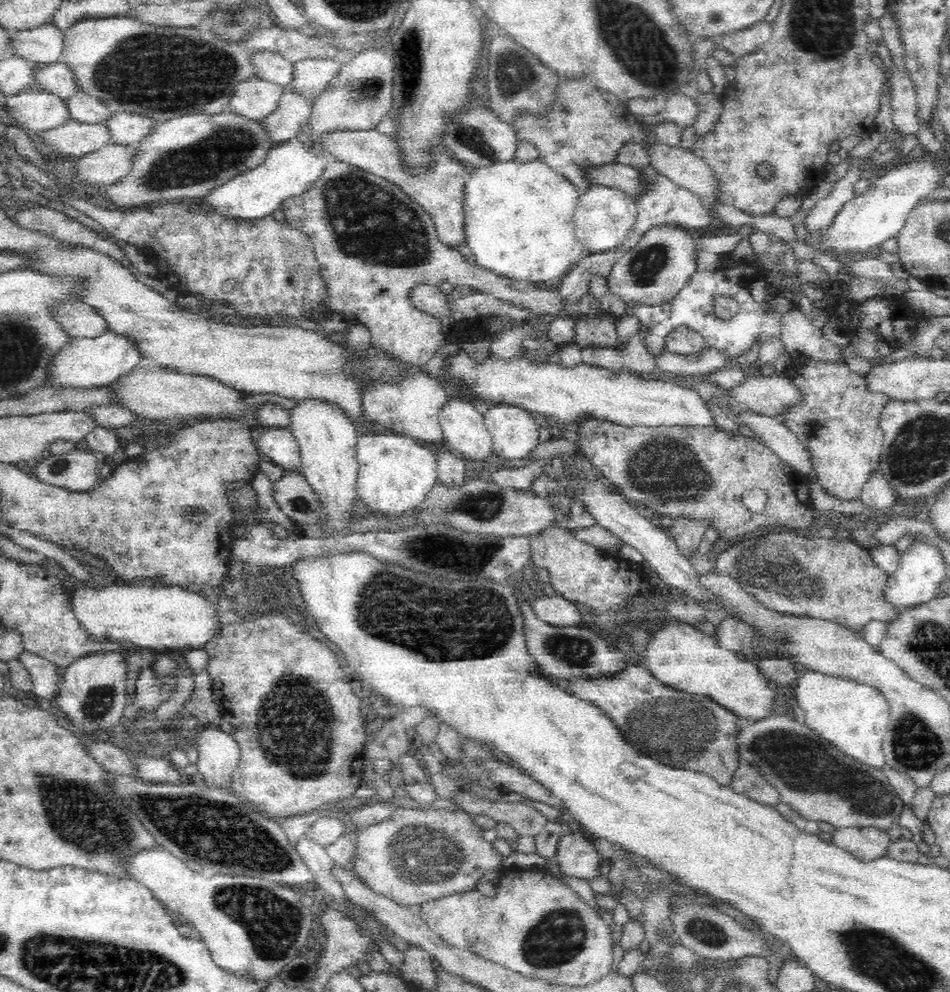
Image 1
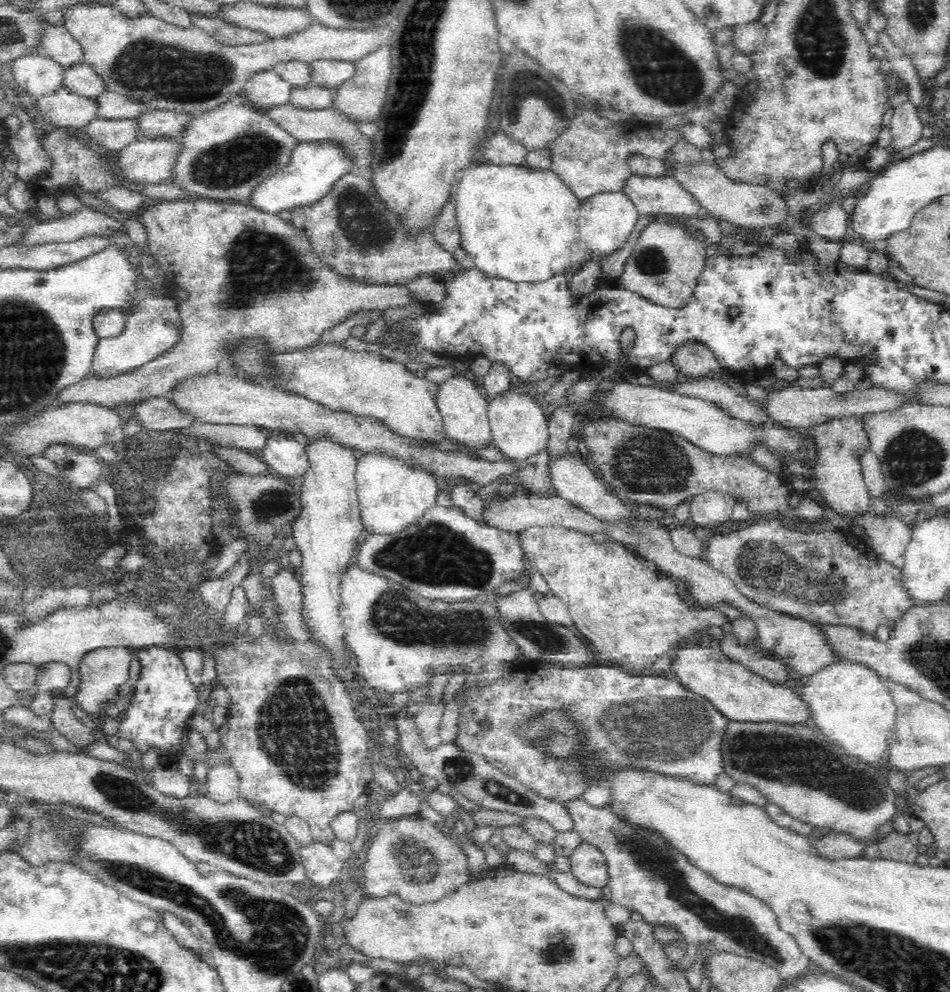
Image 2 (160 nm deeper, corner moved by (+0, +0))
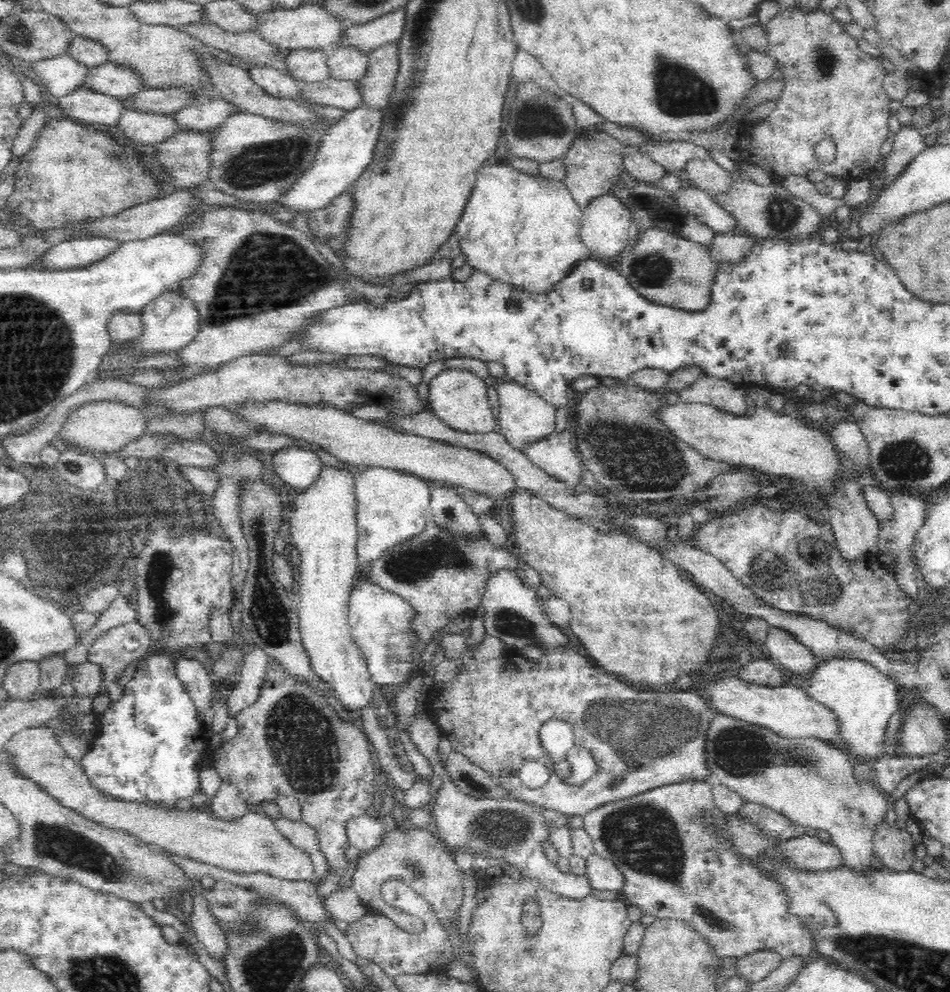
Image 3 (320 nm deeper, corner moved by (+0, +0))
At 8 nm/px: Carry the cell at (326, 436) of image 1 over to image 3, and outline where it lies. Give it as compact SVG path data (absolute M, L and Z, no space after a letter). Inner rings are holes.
M322 464L317 479L298 491L298 497L291 505L292 544L299 550L301 560L296 569L300 572L297 614L301 640L314 671L336 688L342 706L357 718L360 707L368 708L374 704L374 684L370 681L364 654L354 642L348 625L352 584L354 577L361 574L357 555L358 519L353 468Z

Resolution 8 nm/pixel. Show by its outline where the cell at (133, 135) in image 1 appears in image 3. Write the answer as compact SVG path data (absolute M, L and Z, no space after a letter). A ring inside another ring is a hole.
M202 97L173 112L171 118L181 131L194 130L205 133L218 128L218 124L222 124L230 113L236 111L238 110L235 106L222 99L204 99Z

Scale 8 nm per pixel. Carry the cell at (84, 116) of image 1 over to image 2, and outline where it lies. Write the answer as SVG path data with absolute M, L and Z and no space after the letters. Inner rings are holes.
M104 91L92 99L95 102L95 115L98 119L133 119L146 110L137 100L115 92Z

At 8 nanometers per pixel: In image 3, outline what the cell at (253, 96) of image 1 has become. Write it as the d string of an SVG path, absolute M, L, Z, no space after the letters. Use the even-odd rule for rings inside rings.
M254 66L248 71L252 80L265 94L278 98L298 99L301 85L288 72L284 73L271 66Z

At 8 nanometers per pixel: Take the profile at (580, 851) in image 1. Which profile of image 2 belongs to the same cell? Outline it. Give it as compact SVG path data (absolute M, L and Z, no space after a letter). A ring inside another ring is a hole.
M582 841L569 856L570 875L585 886L602 889L608 882L607 864L603 852L596 845Z

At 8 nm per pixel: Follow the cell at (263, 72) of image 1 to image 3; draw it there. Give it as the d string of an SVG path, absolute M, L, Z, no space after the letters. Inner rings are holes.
M294 49L285 58L287 72L300 85L320 82L329 77L326 66L328 52L316 49Z

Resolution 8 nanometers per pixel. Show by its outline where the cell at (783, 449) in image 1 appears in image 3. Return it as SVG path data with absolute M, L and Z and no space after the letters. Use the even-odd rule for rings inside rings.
M706 375L684 387L678 395L680 401L710 403L733 415L744 415L747 409L744 389L730 379Z

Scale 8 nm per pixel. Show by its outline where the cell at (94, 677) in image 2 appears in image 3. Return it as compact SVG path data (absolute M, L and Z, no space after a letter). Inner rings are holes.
M137 621L110 628L90 644L87 660L102 672L99 694L106 695L106 687L120 680L128 664L145 657L152 644L149 632Z

